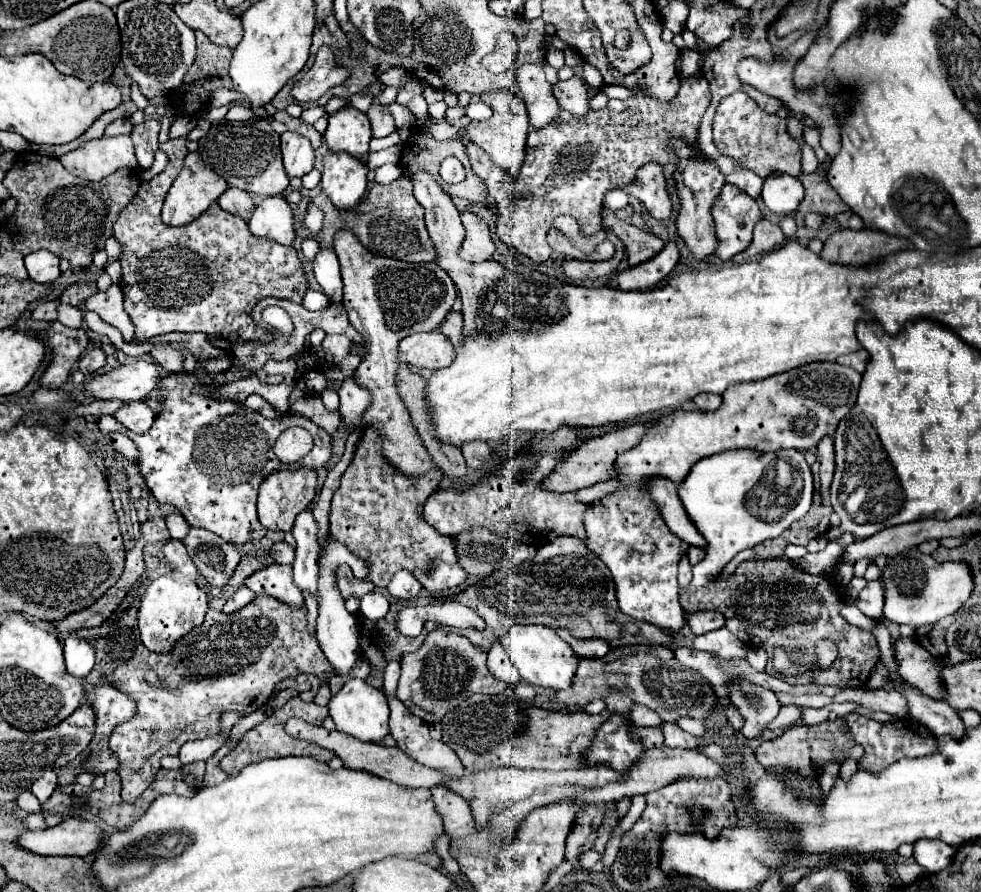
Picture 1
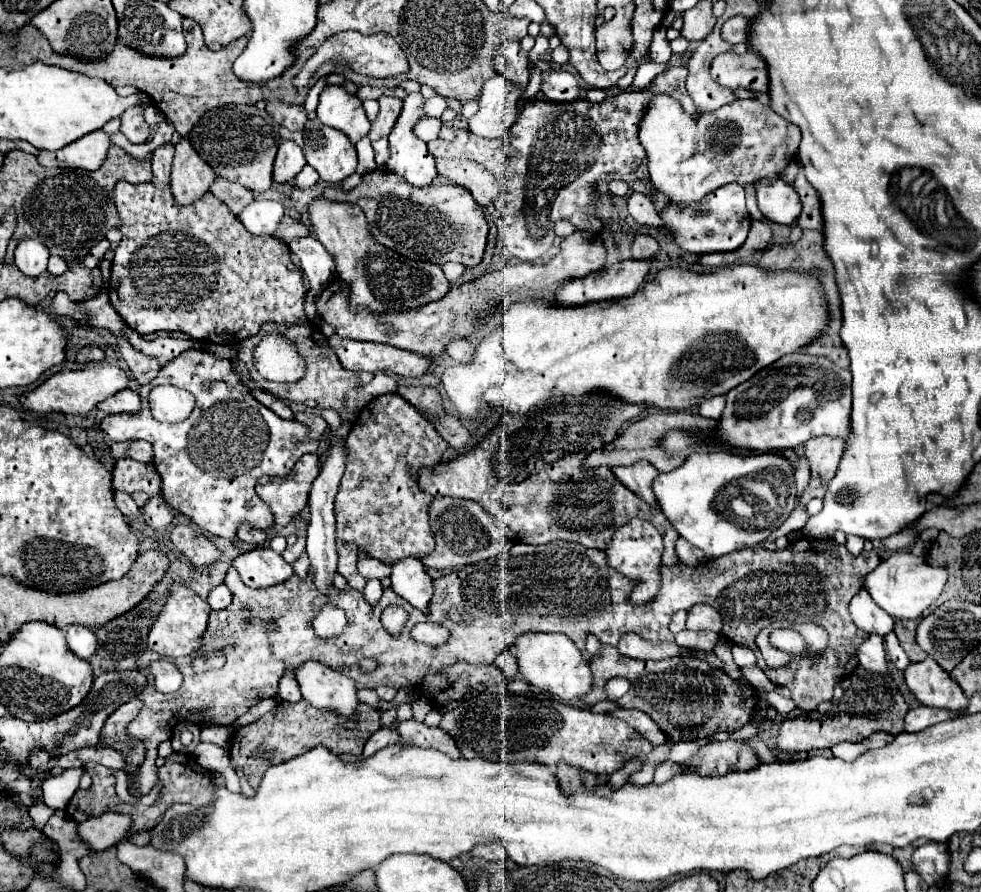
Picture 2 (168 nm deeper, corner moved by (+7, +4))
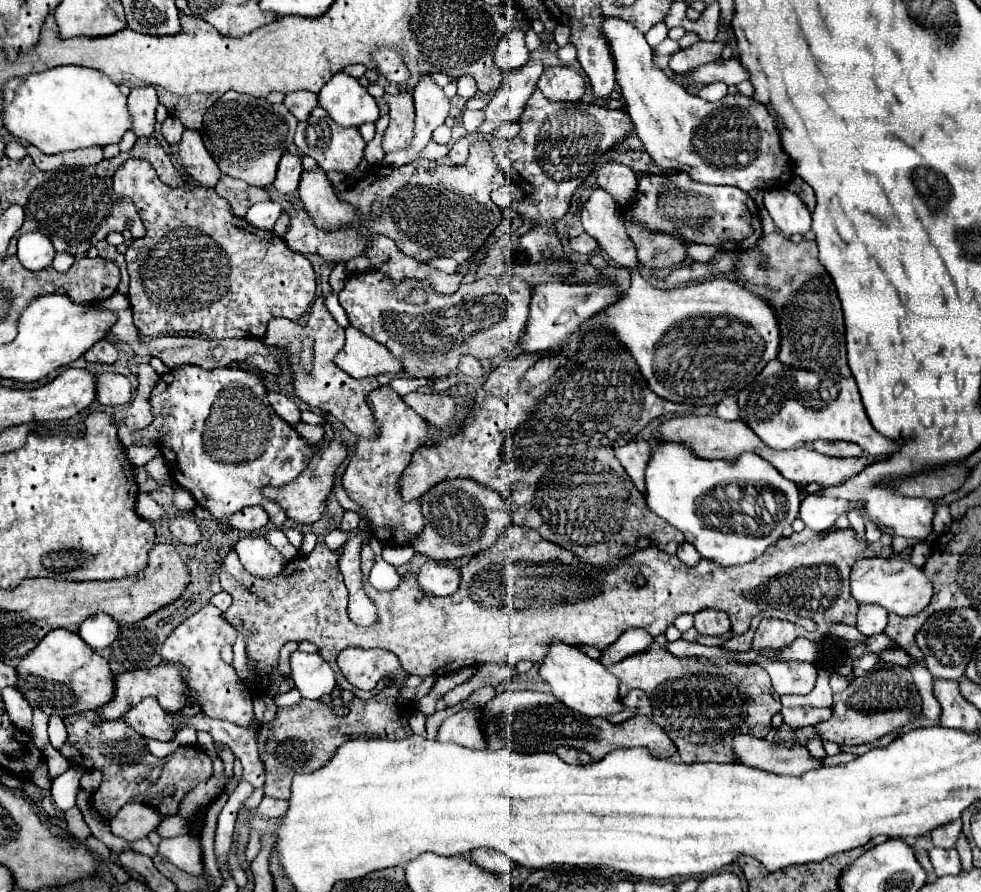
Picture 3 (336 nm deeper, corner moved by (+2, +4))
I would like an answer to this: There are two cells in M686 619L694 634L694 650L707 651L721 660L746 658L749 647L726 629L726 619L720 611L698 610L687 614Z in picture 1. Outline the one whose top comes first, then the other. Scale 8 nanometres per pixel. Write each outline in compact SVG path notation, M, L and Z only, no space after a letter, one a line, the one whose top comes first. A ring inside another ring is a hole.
M698 610L687 614L686 619L694 636L722 629L726 623L724 614L716 610Z
M726 626L693 638L691 648L707 651L721 660L745 659L749 651L749 647L746 647L736 635L726 629Z

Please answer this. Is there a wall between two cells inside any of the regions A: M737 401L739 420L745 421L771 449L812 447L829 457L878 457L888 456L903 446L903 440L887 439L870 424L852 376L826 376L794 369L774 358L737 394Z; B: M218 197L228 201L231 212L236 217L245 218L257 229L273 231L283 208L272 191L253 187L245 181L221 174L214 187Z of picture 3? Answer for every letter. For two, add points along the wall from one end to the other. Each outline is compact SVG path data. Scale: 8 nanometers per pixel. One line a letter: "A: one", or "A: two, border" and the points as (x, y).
A: two, border (812, 446), (811, 444), (820, 438), (847, 440), (855, 443), (864, 454)
B: two, border (275, 198), (256, 202), (246, 212), (245, 217)

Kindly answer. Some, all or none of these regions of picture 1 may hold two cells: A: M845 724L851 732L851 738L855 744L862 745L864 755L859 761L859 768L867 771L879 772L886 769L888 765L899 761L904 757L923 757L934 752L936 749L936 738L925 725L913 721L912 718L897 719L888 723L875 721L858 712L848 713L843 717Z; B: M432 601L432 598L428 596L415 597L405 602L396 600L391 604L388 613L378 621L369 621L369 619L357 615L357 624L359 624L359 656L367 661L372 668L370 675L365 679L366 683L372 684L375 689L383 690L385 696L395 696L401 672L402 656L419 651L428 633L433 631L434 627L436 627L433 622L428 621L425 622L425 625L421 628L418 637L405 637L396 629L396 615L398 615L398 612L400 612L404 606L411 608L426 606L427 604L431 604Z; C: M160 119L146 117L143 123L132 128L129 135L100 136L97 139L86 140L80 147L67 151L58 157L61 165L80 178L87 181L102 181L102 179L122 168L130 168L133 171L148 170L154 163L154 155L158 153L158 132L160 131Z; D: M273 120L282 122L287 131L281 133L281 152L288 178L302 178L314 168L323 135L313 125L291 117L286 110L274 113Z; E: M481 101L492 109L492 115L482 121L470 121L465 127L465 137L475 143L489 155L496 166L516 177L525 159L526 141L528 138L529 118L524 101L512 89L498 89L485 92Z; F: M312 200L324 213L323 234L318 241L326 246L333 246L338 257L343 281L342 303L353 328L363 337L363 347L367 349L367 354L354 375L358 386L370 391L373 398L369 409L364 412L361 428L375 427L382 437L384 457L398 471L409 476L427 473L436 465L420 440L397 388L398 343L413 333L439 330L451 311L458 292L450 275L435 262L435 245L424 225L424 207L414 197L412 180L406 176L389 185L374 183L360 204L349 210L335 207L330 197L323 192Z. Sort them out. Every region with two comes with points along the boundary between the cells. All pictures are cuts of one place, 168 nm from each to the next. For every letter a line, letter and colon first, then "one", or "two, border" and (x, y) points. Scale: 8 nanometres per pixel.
A: one
B: two, border (400, 662), (392, 659), (384, 667), (382, 677), (383, 689)
C: two, border (129, 135), (134, 152), (139, 168)
D: two, border (287, 130), (303, 135), (317, 151)
E: one
F: two, border (333, 245), (332, 237), (345, 227), (372, 252), (412, 262), (434, 262)

